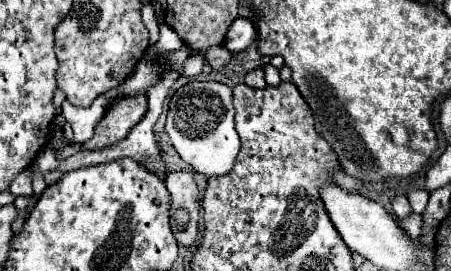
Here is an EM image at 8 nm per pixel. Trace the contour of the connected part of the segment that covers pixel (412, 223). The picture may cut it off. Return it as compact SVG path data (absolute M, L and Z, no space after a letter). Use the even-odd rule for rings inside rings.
M412 213L406 219L398 219L398 225L402 227L404 233L408 233L408 237L418 237L422 227L422 217L418 213Z

